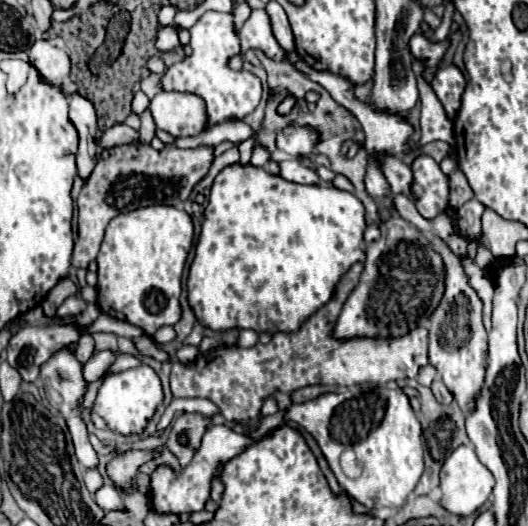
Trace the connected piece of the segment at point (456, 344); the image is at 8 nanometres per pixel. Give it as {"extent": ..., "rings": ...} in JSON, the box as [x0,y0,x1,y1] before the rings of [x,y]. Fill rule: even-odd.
{"extent":[429,241,487,413],"rings":[[[435,241],[435,249],[443,253],[443,261],[447,265],[447,289],[439,309],[431,315],[429,327],[429,363],[441,373],[443,383],[455,395],[459,407],[467,413],[471,411],[471,401],[475,393],[479,393],[479,385],[483,385],[483,373],[487,365],[487,331],[483,327],[481,317],[481,301],[477,293],[467,285],[467,277],[459,265],[459,257],[455,257],[445,243]]]}

